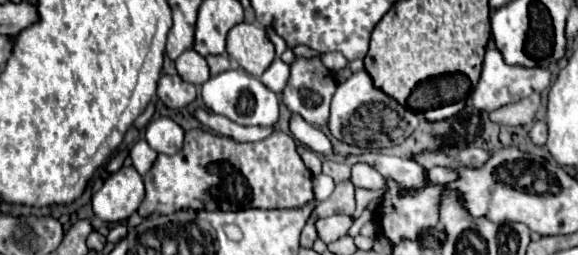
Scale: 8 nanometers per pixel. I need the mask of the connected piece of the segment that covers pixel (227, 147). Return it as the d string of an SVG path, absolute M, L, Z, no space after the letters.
M192 129L186 133L182 151L176 155L158 155L152 169L144 175L146 199L142 201L138 213L148 217L152 213L168 215L180 209L210 209L210 211L240 211L240 209L298 209L314 199L312 173L304 167L300 155L296 153L294 139L282 131L274 131L256 143L238 143L230 137L216 137L202 129Z

